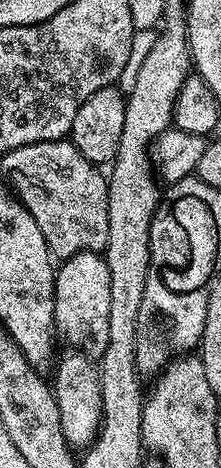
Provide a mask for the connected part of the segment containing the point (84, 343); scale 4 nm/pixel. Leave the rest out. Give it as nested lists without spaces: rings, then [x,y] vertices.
[[[84,250],[64,259],[56,267],[53,279],[56,333],[70,342],[80,353],[100,356],[109,343],[107,323],[111,321],[111,272],[100,253]]]

